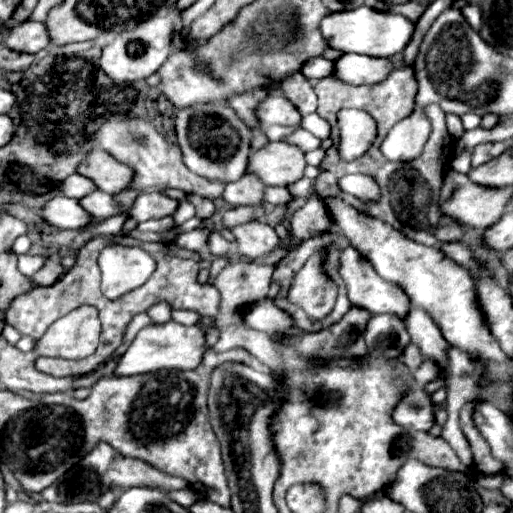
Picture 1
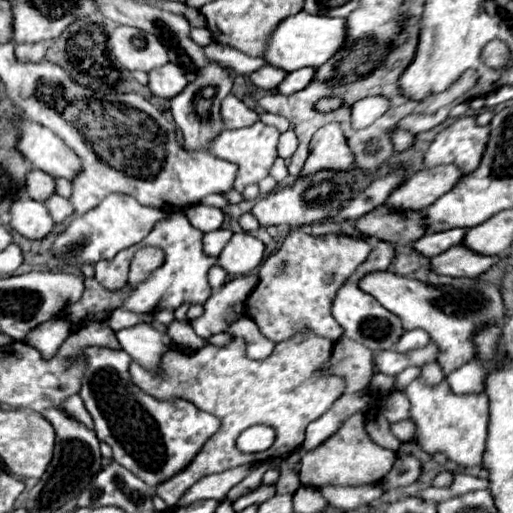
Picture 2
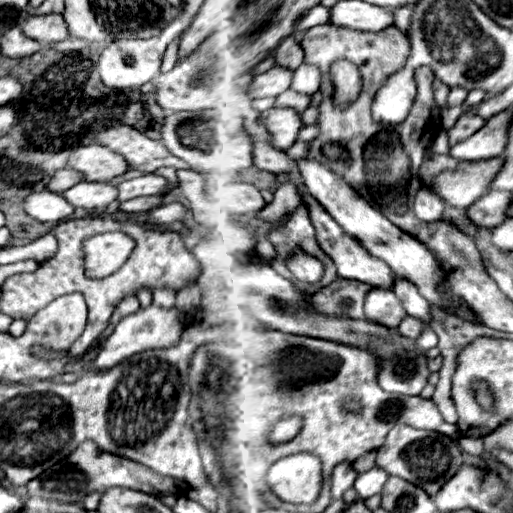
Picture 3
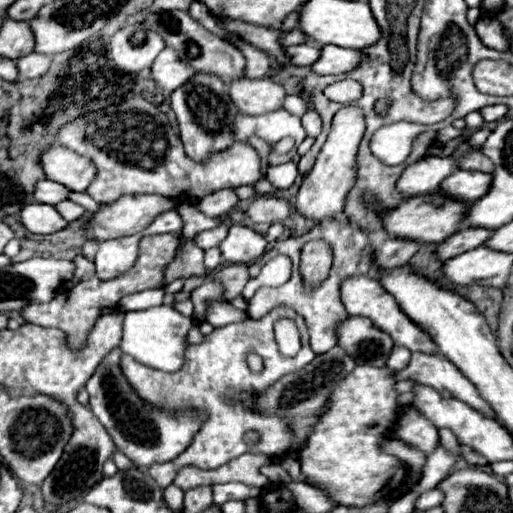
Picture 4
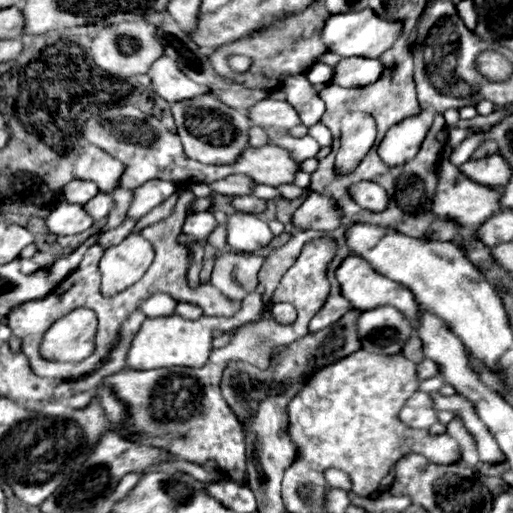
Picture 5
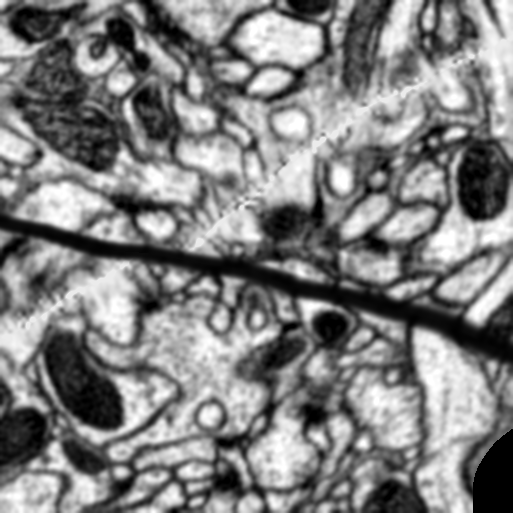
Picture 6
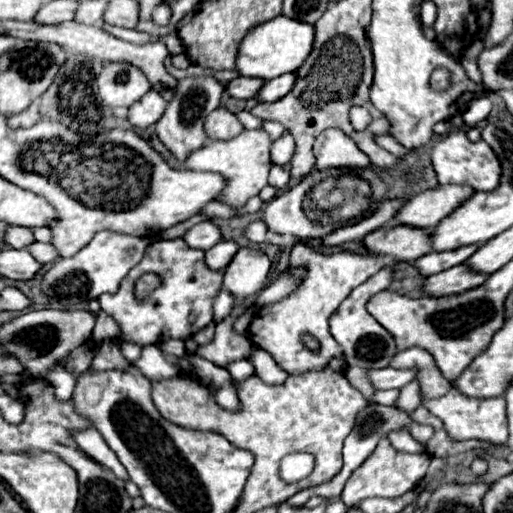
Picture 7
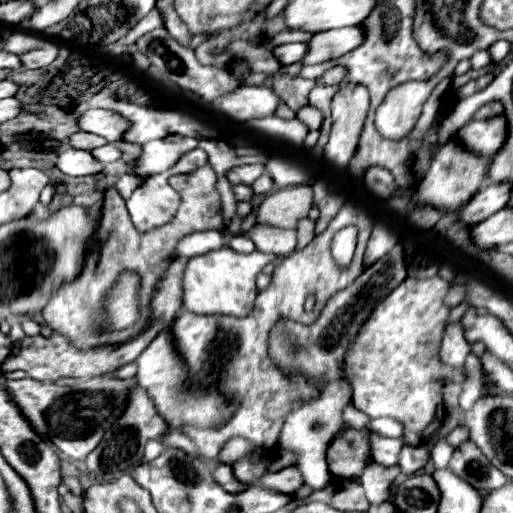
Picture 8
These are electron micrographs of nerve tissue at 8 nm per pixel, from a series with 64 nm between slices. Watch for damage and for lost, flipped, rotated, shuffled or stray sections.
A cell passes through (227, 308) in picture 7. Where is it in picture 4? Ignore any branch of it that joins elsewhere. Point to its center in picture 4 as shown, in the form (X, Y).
(212, 258)

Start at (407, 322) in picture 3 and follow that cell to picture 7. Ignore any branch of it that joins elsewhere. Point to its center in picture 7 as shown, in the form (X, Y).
(433, 384)

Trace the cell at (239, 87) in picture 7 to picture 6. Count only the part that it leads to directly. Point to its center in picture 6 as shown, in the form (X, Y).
(232, 72)

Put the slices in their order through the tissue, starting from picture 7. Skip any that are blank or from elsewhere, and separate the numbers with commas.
7, 2, 6, 4, 8, 5, 1, 3

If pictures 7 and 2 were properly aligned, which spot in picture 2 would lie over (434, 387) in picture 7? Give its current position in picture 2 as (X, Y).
(425, 380)

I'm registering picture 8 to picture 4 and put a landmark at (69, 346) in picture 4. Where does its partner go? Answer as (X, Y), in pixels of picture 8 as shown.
(114, 328)

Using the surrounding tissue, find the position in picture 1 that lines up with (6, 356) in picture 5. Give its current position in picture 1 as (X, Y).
(10, 353)

